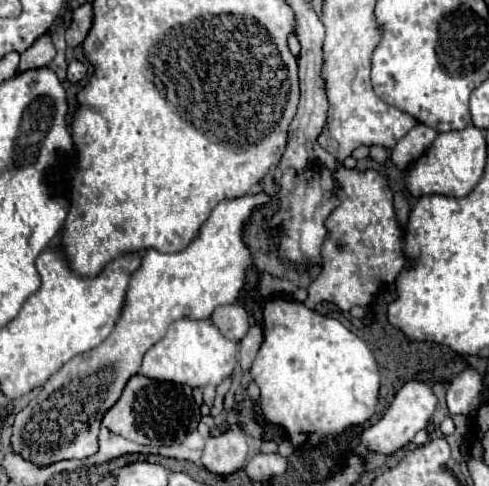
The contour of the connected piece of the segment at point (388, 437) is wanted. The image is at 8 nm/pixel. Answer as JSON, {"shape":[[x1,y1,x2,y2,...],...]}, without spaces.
{"shape":[[408,381,394,397,392,405,388,407,388,411,384,413,384,417,370,425,368,428,364,428,362,435,360,435,360,441,366,449,378,453,378,455,392,455,396,453,398,449,406,447,414,435,422,429,428,427,428,421,434,413,434,407,436,407,436,397,432,393,432,387,426,385,426,383,420,383,420,381]]}

